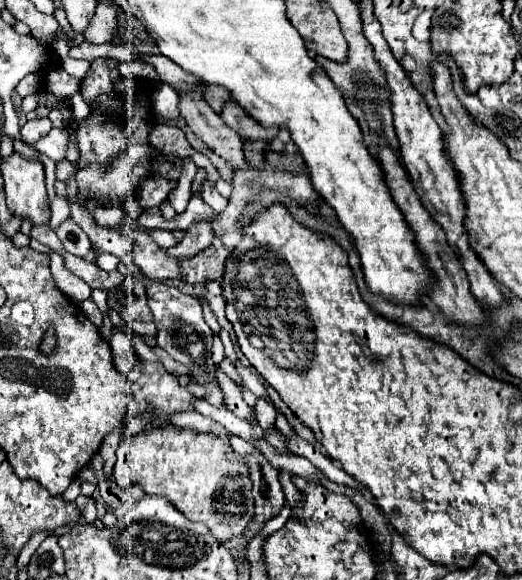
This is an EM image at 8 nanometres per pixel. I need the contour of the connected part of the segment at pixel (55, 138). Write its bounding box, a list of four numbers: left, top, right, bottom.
[30,127,68,161]

